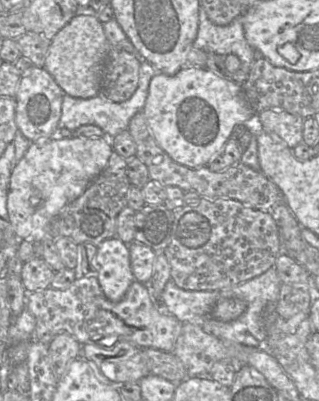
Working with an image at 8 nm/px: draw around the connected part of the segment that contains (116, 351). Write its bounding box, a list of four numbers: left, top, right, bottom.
[79,341,150,384]

